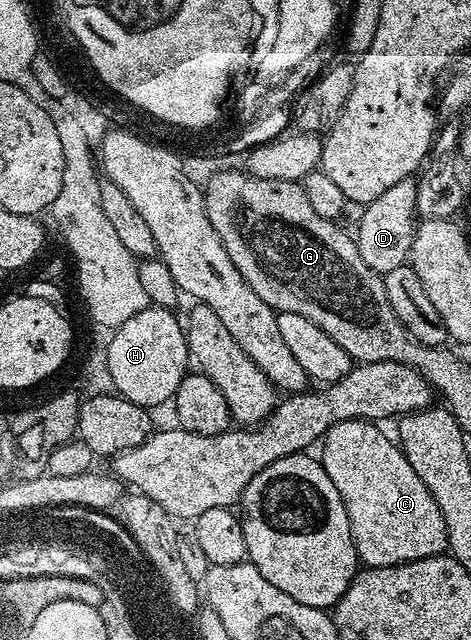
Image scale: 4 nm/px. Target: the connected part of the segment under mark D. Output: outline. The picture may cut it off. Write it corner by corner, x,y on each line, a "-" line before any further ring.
413,177
399,180
390,190
383,191
378,199
366,205
363,218
355,226
355,240
359,255
376,273
390,273
396,267
406,264
410,247
413,246
415,220
417,215
417,181

